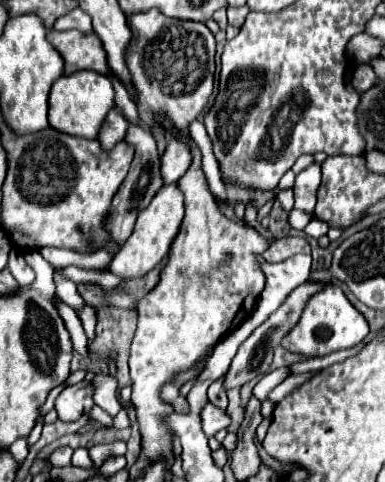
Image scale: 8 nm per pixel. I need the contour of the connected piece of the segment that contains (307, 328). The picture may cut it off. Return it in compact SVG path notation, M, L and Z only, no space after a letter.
M327 285L323 291L319 291L309 299L301 315L301 321L283 339L281 345L293 353L301 353L307 357L321 357L357 345L367 333L369 333L369 325L365 317L349 303L345 293L337 285Z

